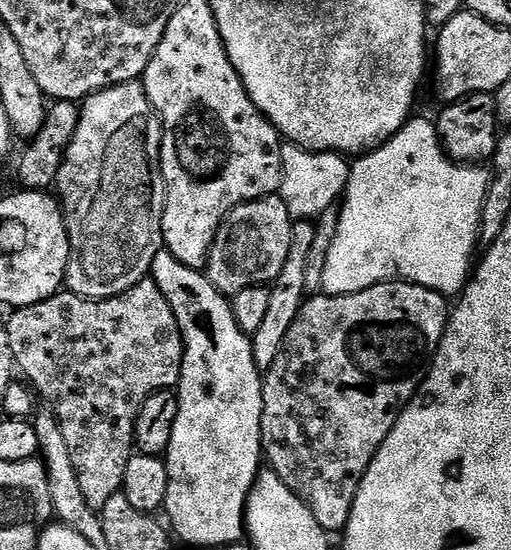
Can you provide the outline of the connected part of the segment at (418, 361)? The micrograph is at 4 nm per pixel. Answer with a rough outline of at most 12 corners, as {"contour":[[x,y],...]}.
{"contour":[[313,294],[263,376],[261,450],[344,533],[451,304]]}

